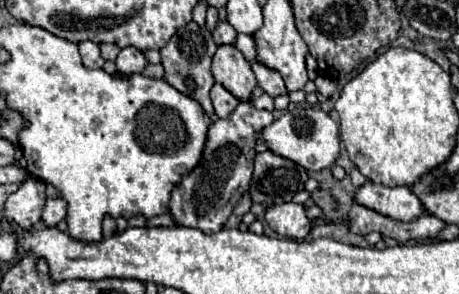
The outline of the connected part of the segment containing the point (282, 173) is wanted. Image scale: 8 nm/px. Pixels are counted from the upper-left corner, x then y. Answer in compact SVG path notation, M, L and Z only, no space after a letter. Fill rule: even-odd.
M266 150L256 156L254 178L250 182L252 202L272 206L290 202L292 196L304 190L306 170L280 154Z

